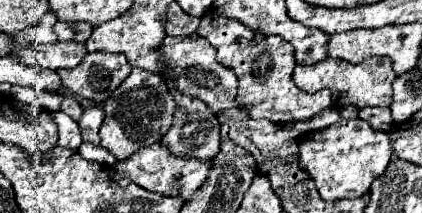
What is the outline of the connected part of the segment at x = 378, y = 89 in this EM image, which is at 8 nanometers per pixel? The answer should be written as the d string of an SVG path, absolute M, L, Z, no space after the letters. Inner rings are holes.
M373 57L363 63L345 63L343 59L323 59L321 63L313 65L295 65L293 81L299 89L307 93L317 93L319 89L329 89L333 93L333 105L345 107L389 107L391 103L391 83L395 79L393 63L389 63L389 57Z

